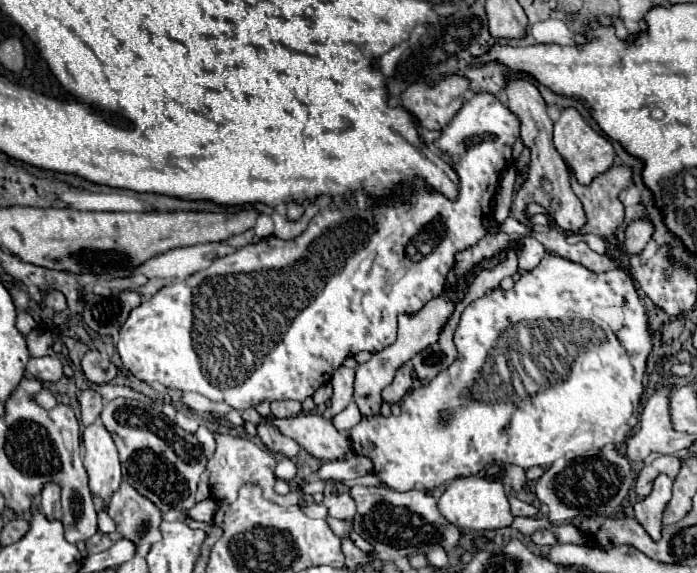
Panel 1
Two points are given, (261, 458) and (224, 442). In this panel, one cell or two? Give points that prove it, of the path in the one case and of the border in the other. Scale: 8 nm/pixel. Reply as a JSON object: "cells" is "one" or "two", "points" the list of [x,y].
{"cells":"one","points":[[243,442]]}

